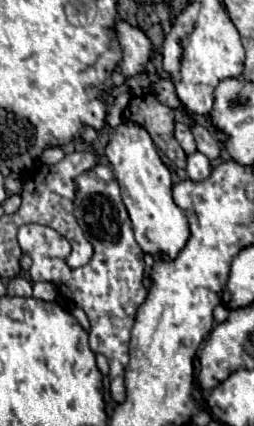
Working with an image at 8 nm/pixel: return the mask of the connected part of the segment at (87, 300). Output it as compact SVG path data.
M95 164L89 172L77 176L77 192L73 200L73 214L93 244L95 254L91 262L81 268L69 268L65 258L69 256L69 242L59 236L55 230L27 224L19 228L19 246L21 250L31 256L31 280L33 282L51 282L57 284L61 290L71 290L71 300L85 310L91 330L89 330L89 346L95 354L103 354L109 360L109 380L111 380L111 398L115 402L125 400L125 384L123 374L129 362L129 332L135 322L137 306L145 300L147 290L143 286L143 252L133 238L131 220L119 196L119 184L109 166Z

